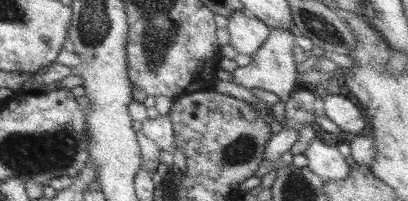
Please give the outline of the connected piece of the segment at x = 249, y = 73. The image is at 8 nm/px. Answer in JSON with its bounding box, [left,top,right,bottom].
[232,27,298,103]

